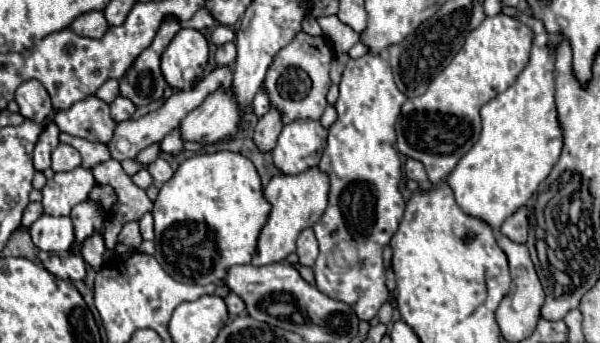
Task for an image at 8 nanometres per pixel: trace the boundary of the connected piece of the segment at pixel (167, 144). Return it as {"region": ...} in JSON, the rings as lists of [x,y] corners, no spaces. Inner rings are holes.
{"region":[[[179,129],[171,131],[169,135],[165,135],[165,139],[161,141],[161,151],[167,151],[167,153],[179,153],[183,149],[183,141],[181,141],[181,135],[179,135]]]}

